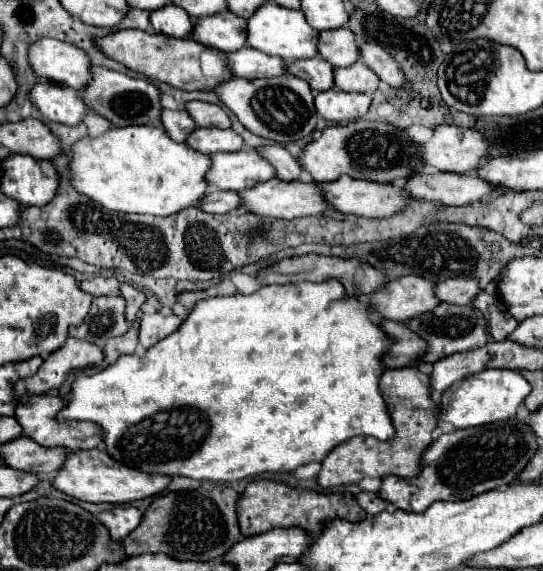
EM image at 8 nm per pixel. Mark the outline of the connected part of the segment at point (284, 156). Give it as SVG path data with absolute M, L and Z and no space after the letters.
M270 145L270 147L260 147L258 149L270 163L274 163L276 173L282 181L296 181L300 177L300 163L298 159L282 145Z

